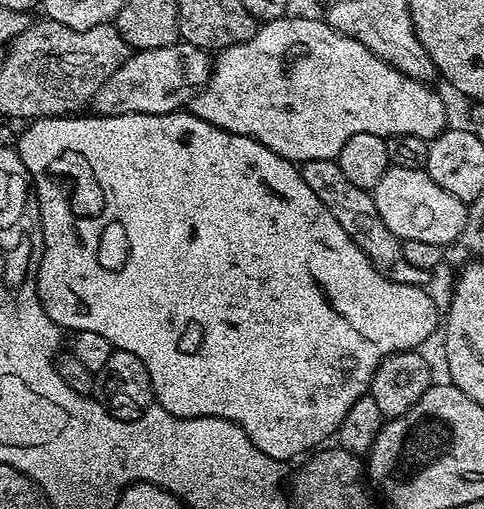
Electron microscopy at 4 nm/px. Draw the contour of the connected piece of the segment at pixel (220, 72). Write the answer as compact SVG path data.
M285 16L278 20L270 20L257 25L254 36L250 40L227 46L225 50L219 51L215 55L214 69L211 71L206 85L195 95L197 98L193 100L192 106L190 102L190 113L210 124L214 124L218 128L222 128L226 132L234 132L238 136L258 140L258 144L278 152L278 156L297 164L303 164L310 160L339 159L342 144L346 144L346 140L350 140L350 136L358 136L362 132L377 134L382 139L390 137L391 134L405 134L406 136L418 136L431 140L437 138L449 125L448 110L444 107L443 100L432 91L433 87L429 83L419 82L417 78L411 78L402 72L398 72L390 64L386 64L386 60L374 56L374 52L370 52L370 48L358 44L358 40L354 40L345 34L339 34L337 30L330 28L327 21L320 19L319 22L316 18L292 17Z

